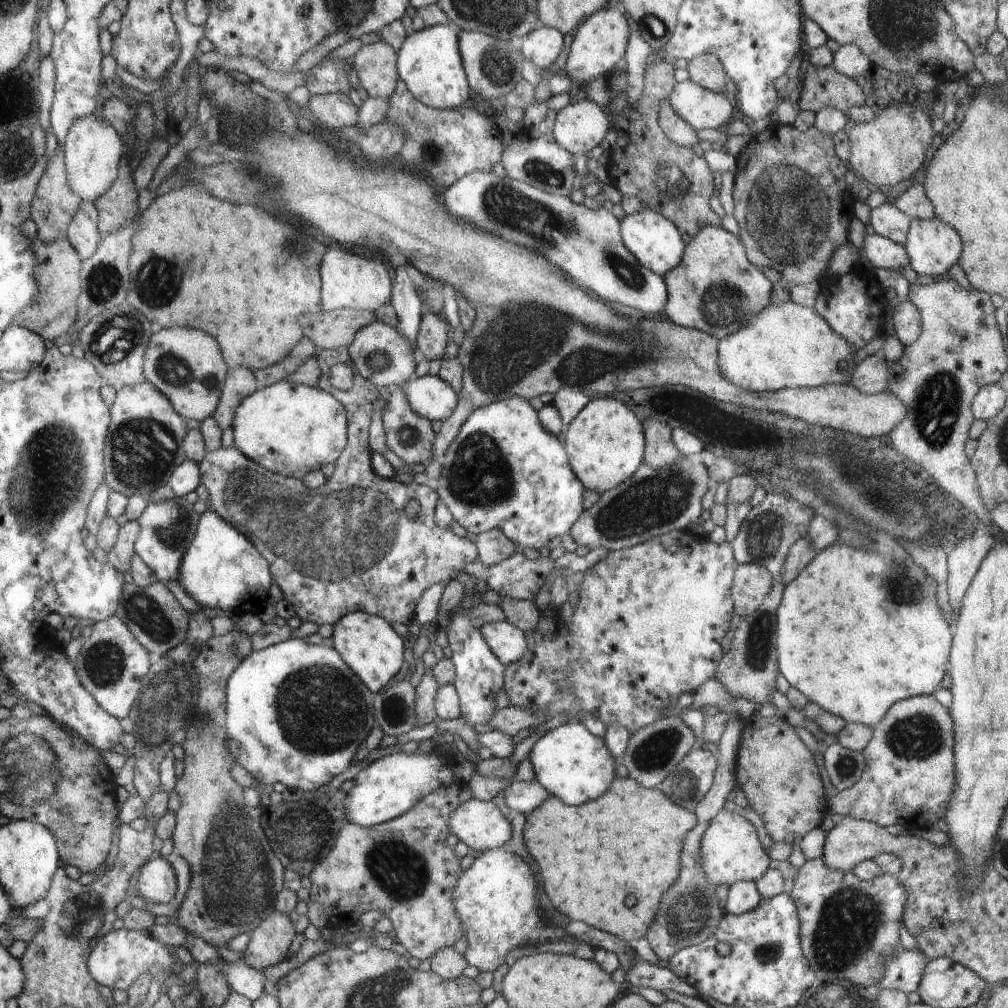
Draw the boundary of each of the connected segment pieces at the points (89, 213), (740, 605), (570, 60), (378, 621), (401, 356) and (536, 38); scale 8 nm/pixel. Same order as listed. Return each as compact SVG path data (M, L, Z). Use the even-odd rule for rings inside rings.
M84 201L80 212L74 218L69 228L69 239L83 260L93 257L103 243L100 232L101 212L97 204Z
M740 564L732 587L738 616L743 618L758 611L770 592L770 572L764 565Z
M600 9L600 12L595 12L589 16L588 20L584 20L584 24L576 32L564 64L564 72L583 87L594 83L598 76L614 70L614 66L624 56L624 50L627 50L630 38L631 28L628 26L628 19L624 14L616 9Z
M356 611L343 616L333 626L332 646L340 654L340 658L348 668L359 676L359 679L368 687L368 690L379 693L402 668L404 660L404 640L392 630L383 617Z
M379 320L368 324L355 335L355 340L347 348L351 355L351 361L358 369L358 373L366 380L370 380L377 388L384 388L386 386L400 386L403 387L414 368L414 350L410 346L410 342L396 330L396 327L390 326L388 323L384 324Z
M539 24L519 41L523 58L540 68L548 68L564 48L563 34L552 27Z

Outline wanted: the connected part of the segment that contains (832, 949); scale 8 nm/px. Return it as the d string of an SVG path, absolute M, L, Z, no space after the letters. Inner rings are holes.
M821 858L818 860L806 860L798 869L796 878L794 879L792 900L795 902L796 908L799 908L800 946L804 958L808 960L810 970L820 978L820 983L844 978L844 980L850 980L850 982L856 984L856 986L873 989L873 983L884 976L884 962L886 962L886 958L892 956L894 948L899 944L898 930L900 930L900 923L903 922L904 908L907 904L907 889L904 888L904 885L897 879L897 877L883 874L874 880L860 880L860 878L856 878L851 872L840 872L840 870L832 870L832 868L828 868L828 865L824 864L824 861Z

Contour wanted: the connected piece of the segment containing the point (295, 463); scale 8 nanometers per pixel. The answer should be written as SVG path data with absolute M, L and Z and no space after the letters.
M280 381L247 396L240 403L232 428L235 445L244 456L272 473L301 479L308 472L335 464L347 443L345 408L332 393L313 387Z

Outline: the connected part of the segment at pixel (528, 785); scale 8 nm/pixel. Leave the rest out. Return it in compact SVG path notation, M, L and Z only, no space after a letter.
M513 781L504 790L504 800L514 813L530 814L548 799L548 792L534 781Z

